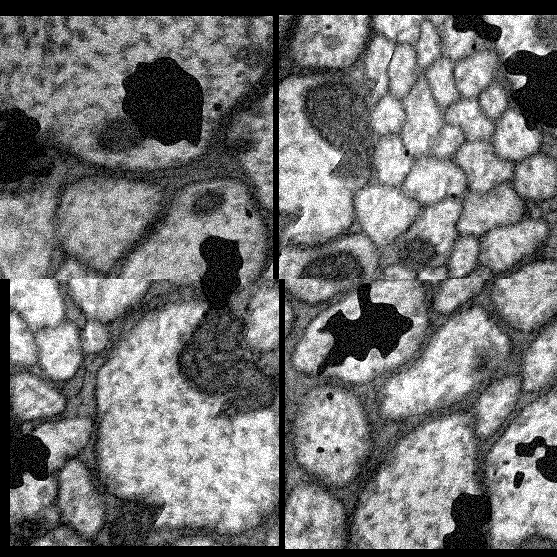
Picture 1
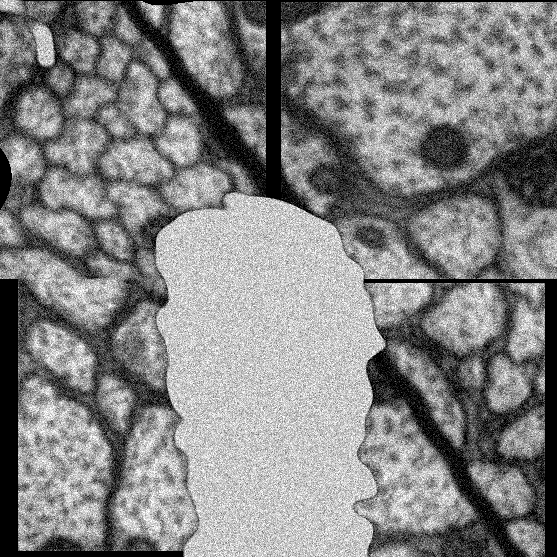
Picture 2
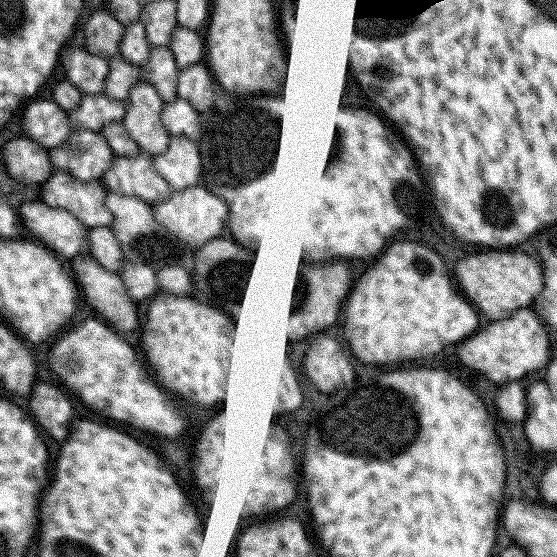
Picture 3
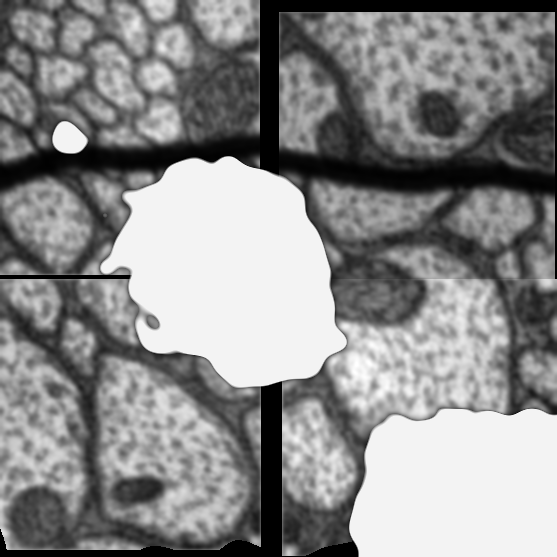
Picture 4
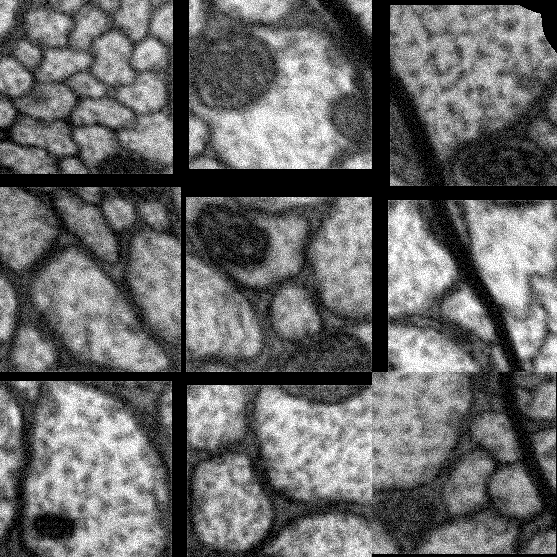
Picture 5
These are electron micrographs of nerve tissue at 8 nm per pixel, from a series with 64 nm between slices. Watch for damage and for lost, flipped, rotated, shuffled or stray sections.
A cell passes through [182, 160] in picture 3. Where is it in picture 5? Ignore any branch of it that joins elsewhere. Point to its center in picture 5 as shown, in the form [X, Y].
[146, 95]

